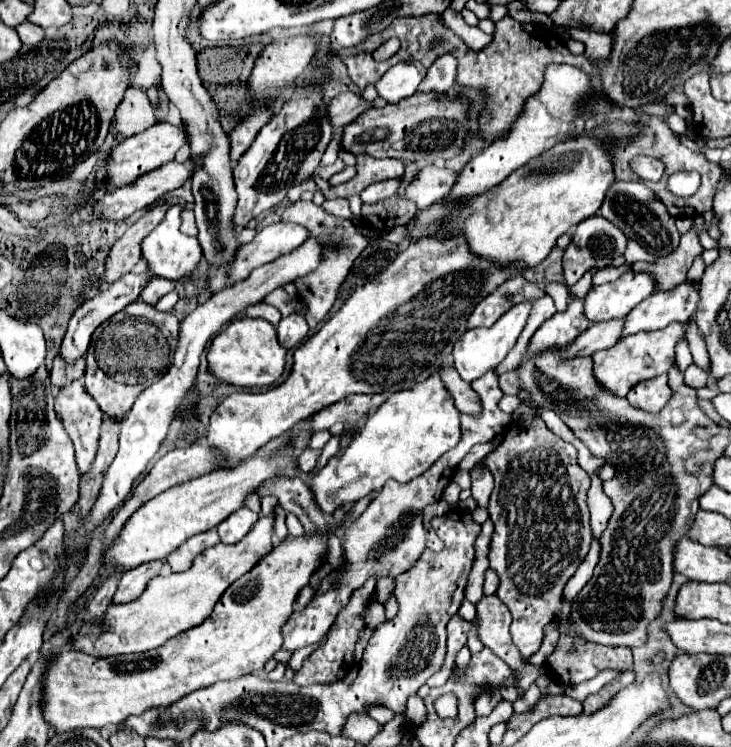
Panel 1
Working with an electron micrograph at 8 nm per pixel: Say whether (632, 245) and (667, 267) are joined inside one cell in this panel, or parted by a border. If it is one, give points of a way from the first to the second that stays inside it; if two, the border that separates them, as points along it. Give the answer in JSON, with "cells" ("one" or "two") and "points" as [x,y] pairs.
{"cells":"two","points":[[631,266],[632,264],[636,264],[636,262],[655,264],[657,263],[659,257]]}

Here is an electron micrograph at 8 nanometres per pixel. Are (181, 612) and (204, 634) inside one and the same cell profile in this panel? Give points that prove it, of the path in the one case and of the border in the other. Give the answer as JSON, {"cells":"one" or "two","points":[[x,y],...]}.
{"cells":"two","points":[[160,647],[168,640],[175,638],[179,633],[205,622],[222,596]]}

